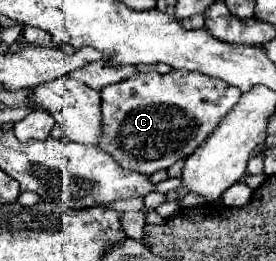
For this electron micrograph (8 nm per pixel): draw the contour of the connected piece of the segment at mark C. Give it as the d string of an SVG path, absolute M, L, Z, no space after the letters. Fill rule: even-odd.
M171 70L169 74L137 74L101 90L103 120L97 146L111 154L121 168L151 176L157 170L189 158L233 106L239 104L241 96L239 88L197 72Z

